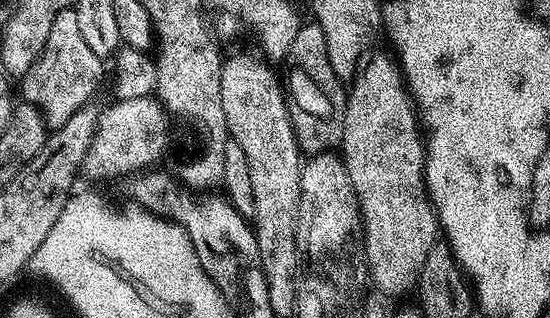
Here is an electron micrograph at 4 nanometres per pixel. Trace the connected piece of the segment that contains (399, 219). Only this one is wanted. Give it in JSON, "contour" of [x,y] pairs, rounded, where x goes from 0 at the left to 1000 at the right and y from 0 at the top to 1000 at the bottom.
{"contour":[[[711,170],[675,173],[660,189],[631,277],[616,472],[655,635],[655,679],[662,689],[662,792],[675,887],[687,912],[700,915],[691,918],[700,931],[727,928],[758,899],[767,833],[775,833],[775,808],[782,808],[782,783],[802,736],[800,692],[793,686],[793,654],[778,623],[773,585],[775,437],[765,421],[767,387],[756,318],[742,286],[725,195]]]}

